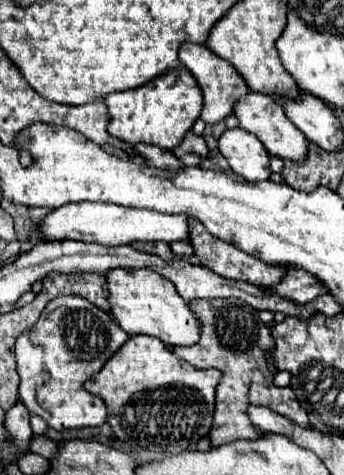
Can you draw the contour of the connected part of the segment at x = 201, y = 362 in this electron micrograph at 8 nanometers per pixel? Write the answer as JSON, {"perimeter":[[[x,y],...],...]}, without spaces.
{"perimeter":[[[221,299],[221,319],[219,309],[211,301],[191,301],[193,311],[203,323],[201,339],[191,347],[175,347],[173,353],[179,359],[185,359],[197,369],[219,369],[221,383],[217,391],[215,417],[209,431],[213,447],[237,441],[237,439],[257,439],[263,433],[249,423],[247,407],[249,405],[267,405],[271,411],[285,415],[301,427],[311,427],[305,409],[299,405],[291,387],[279,389],[273,383],[273,373],[269,371],[269,351],[273,349],[273,337],[269,325],[265,325],[257,311],[239,299]]]}

